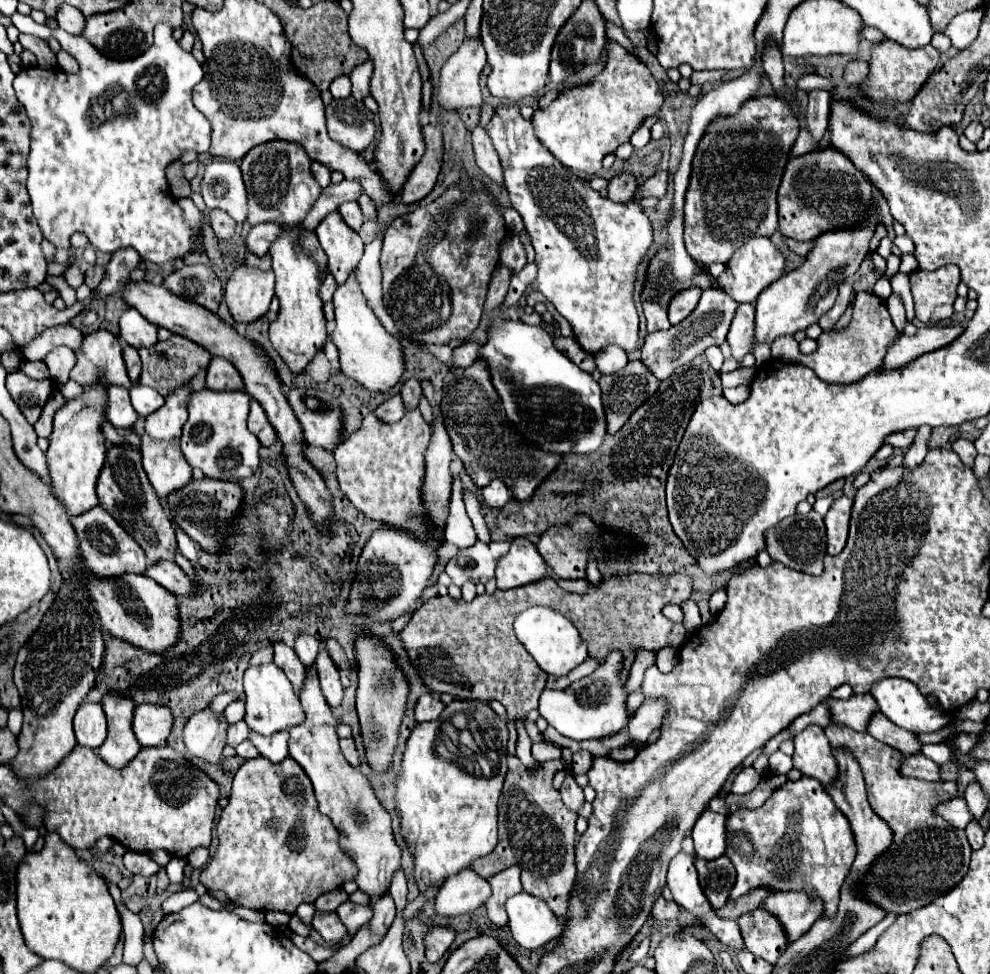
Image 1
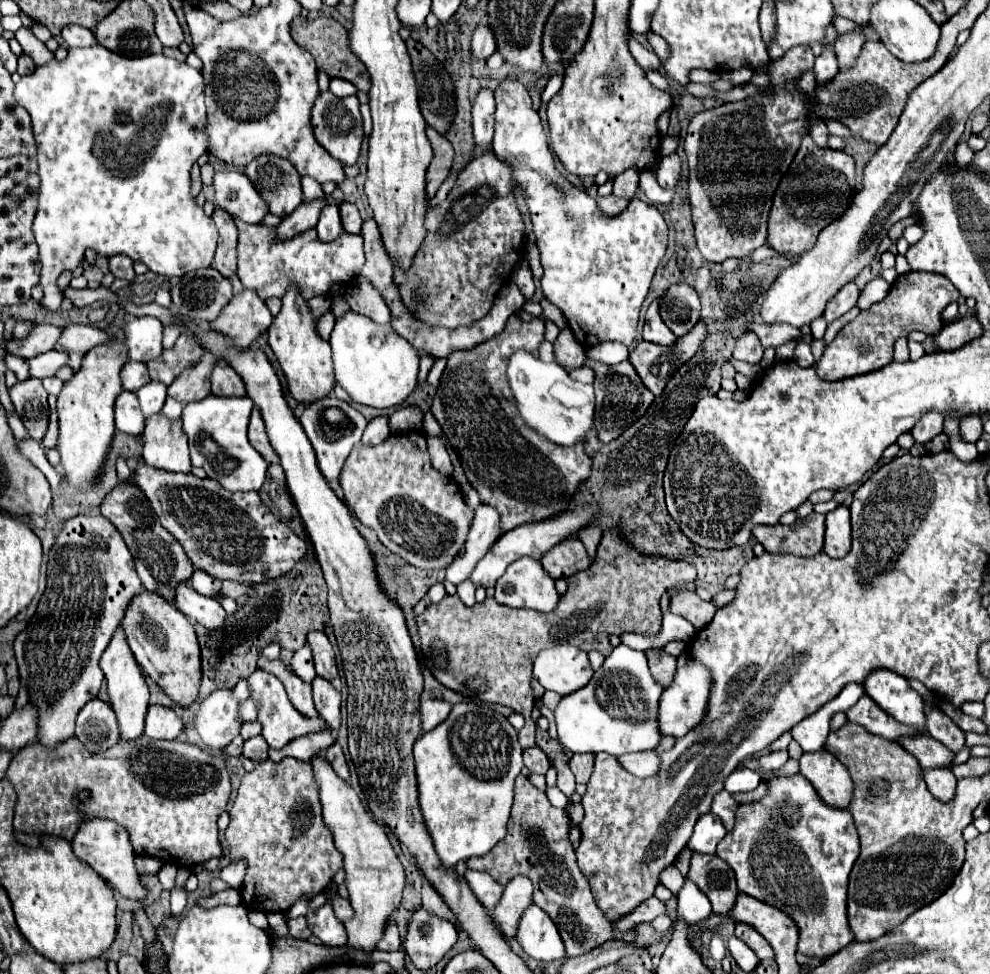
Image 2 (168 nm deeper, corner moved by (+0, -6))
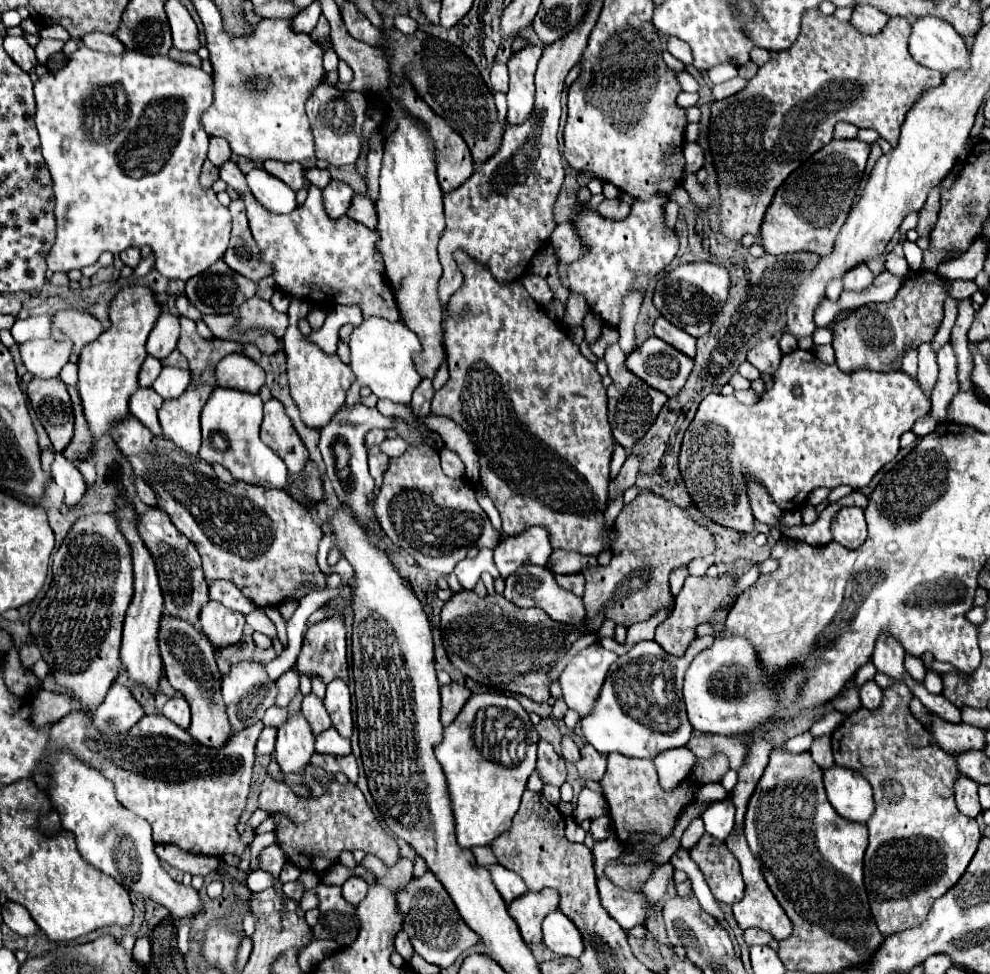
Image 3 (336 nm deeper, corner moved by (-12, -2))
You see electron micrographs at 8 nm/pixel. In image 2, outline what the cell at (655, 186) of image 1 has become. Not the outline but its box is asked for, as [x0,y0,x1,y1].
[656,153,680,189]

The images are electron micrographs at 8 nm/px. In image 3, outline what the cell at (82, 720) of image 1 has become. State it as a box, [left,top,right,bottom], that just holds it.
[94,683,144,735]

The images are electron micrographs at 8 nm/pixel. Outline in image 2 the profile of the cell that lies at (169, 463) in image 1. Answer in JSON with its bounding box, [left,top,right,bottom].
[142,413,192,473]

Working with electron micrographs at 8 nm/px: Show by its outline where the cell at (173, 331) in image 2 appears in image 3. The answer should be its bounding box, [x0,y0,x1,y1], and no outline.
[178,317,244,377]

